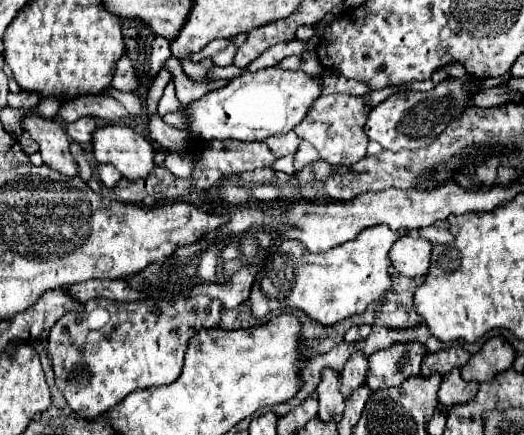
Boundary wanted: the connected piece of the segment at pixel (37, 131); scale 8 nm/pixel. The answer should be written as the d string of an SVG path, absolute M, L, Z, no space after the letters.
M27 114L23 118L23 130L31 134L31 138L39 144L39 152L43 156L43 162L53 168L55 172L77 178L79 166L69 152L69 138L61 126L57 126L53 120L45 120L37 114Z

